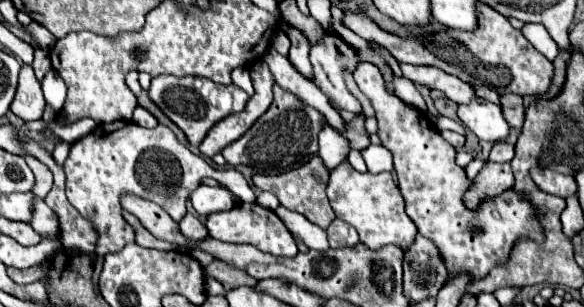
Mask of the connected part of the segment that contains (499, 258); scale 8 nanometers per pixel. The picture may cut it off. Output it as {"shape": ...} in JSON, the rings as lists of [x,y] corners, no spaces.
{"shape":[[[360,63],[354,71],[354,79],[376,111],[382,145],[394,155],[394,171],[406,199],[406,213],[416,223],[420,235],[430,239],[444,259],[448,269],[446,283],[456,275],[468,275],[472,283],[482,279],[492,267],[508,263],[508,253],[524,237],[534,243],[544,243],[540,213],[528,195],[508,189],[492,199],[482,199],[480,207],[468,209],[464,205],[464,191],[474,181],[468,179],[464,167],[456,165],[456,149],[440,137],[440,131],[428,117],[396,97],[394,91],[388,91],[376,65]]]}

